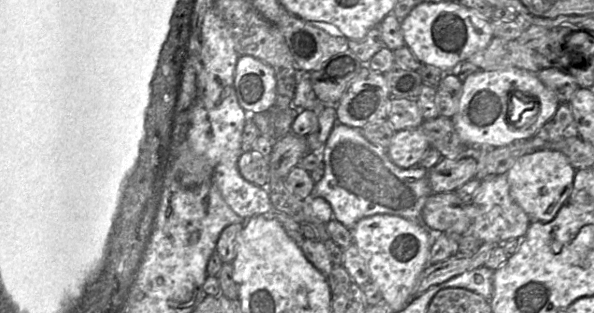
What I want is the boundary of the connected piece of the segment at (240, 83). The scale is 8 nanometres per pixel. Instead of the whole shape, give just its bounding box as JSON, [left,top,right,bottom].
[234,56,277,111]

